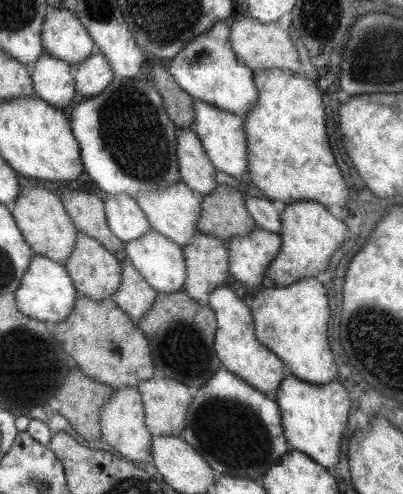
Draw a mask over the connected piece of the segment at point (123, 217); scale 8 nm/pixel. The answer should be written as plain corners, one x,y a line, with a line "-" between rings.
125,193
107,195
104,208
109,230
123,243
141,237
152,228
136,199

